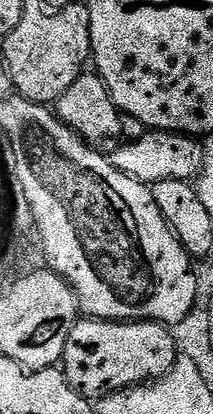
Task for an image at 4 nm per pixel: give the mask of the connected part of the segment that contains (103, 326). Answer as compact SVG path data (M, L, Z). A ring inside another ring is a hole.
M83 317L69 333L61 370L80 395L102 397L161 379L174 368L176 354L174 334L162 324Z

